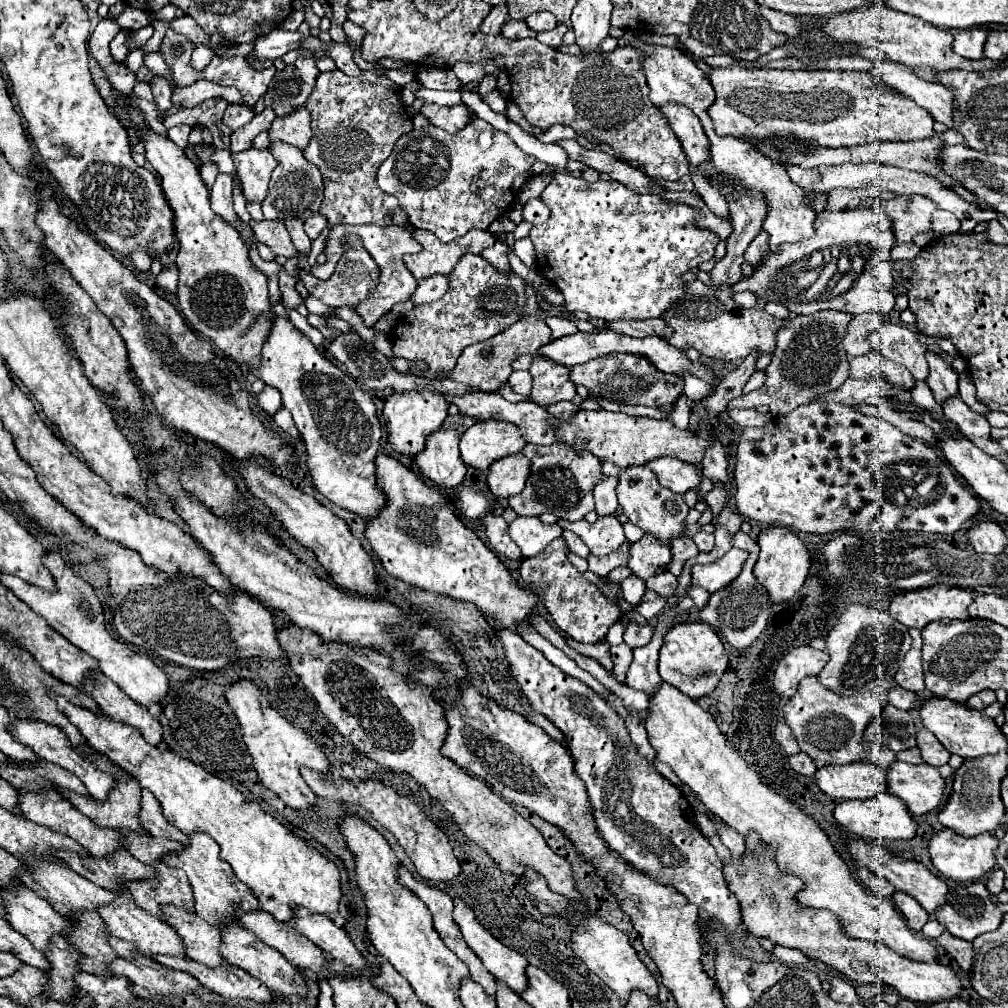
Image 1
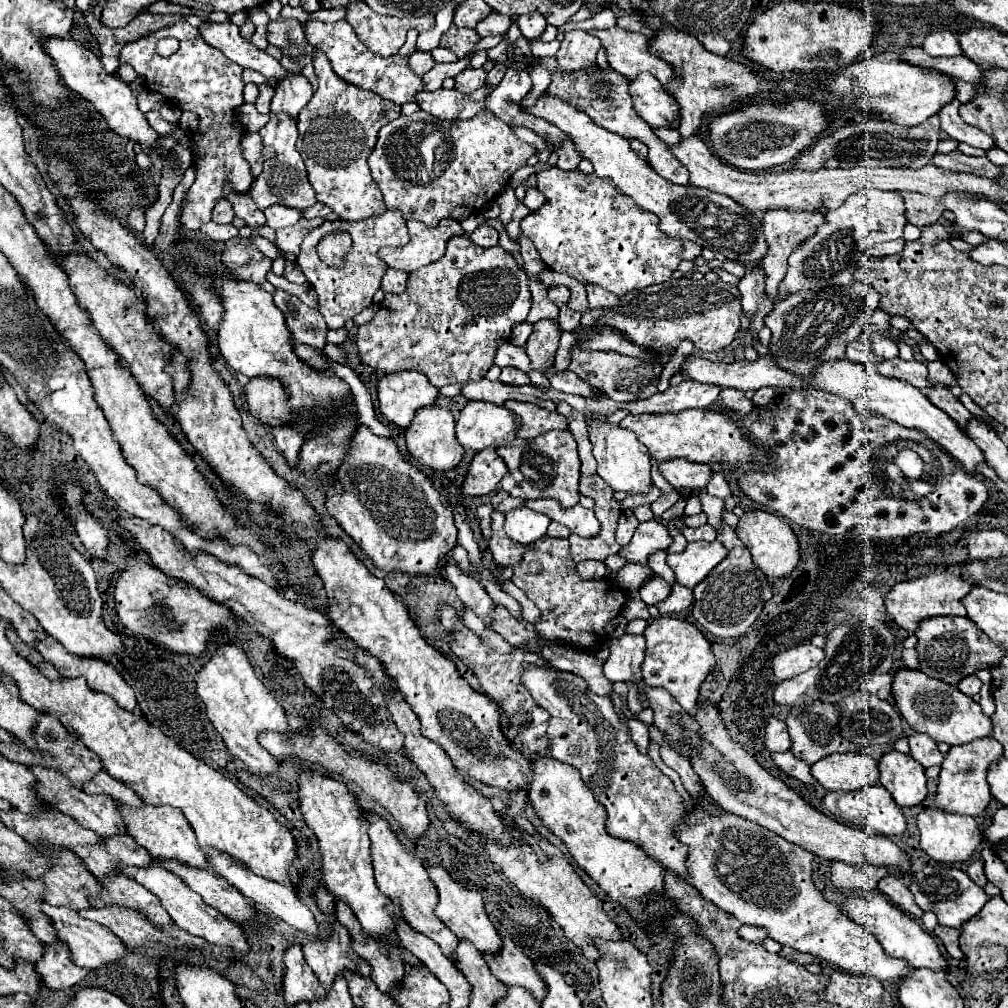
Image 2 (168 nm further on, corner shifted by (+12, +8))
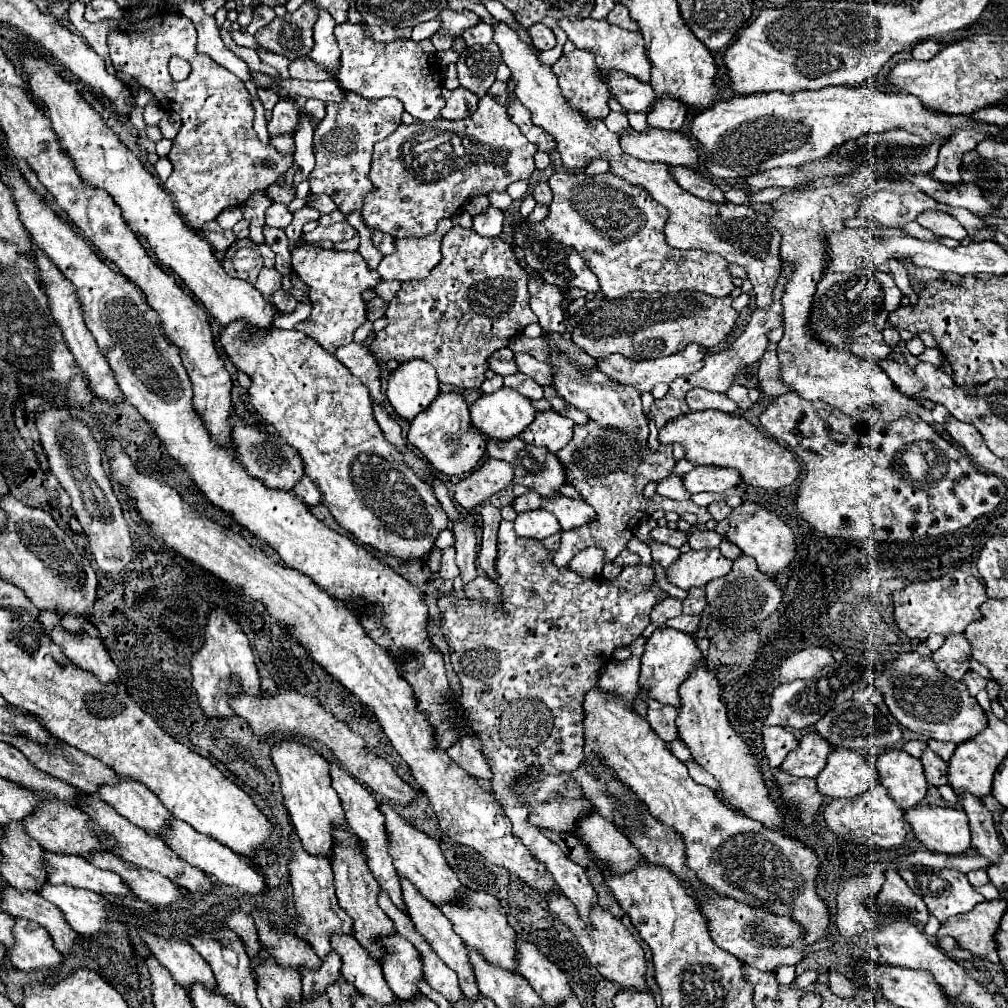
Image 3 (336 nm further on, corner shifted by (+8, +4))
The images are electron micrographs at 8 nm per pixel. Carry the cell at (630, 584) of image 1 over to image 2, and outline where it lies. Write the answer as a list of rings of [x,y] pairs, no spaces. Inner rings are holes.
[[[627,592],[627,602],[625,602],[625,608],[623,608],[623,616],[627,620],[633,620],[633,618],[649,618],[649,612],[643,604],[643,600],[639,598],[637,592]]]

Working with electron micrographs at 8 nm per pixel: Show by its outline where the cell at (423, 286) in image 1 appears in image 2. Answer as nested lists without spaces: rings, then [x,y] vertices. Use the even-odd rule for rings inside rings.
[[[391,268],[391,270],[383,276],[381,290],[383,290],[383,292],[401,294],[401,292],[405,292],[405,290],[407,290],[407,282],[409,282],[409,274],[407,274],[407,272]]]

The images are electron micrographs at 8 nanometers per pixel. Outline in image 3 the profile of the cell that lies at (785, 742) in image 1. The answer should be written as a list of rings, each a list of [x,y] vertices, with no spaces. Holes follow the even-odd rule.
[[[763,726],[761,736],[763,736],[763,748],[765,748],[765,758],[769,768],[779,766],[785,760],[785,756],[791,750],[795,750],[799,744],[793,732],[779,726]]]

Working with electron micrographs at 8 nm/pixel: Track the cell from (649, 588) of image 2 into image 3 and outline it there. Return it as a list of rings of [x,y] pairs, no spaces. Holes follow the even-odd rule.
[[[669,596],[669,600],[663,600],[663,602],[659,602],[653,608],[653,612],[651,612],[651,624],[655,628],[665,628],[667,626],[667,620],[669,618],[675,618],[679,614],[681,614],[681,600]]]

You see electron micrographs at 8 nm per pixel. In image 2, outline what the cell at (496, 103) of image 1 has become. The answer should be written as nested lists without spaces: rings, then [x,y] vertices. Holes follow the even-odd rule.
[[[465,68],[455,76],[455,88],[463,94],[469,94],[477,90],[487,78],[487,72],[483,68]]]

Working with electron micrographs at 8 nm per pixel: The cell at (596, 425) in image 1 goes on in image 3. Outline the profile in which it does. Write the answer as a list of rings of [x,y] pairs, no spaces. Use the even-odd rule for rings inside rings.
[[[703,410],[703,412],[691,412],[685,416],[679,416],[659,430],[659,442],[681,444],[687,450],[685,458],[693,464],[737,468],[743,482],[763,490],[773,490],[773,492],[783,490],[791,486],[801,474],[801,464],[797,462],[791,450],[763,436],[753,424],[749,424],[745,418],[737,414],[725,414],[719,410]]]

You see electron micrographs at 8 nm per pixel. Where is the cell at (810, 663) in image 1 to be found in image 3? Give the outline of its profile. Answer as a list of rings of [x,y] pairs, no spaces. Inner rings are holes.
[[[811,646],[811,648],[805,648],[805,650],[789,656],[787,660],[783,660],[781,678],[789,680],[789,682],[797,680],[797,678],[809,680],[831,662],[833,662],[833,656],[827,648]]]

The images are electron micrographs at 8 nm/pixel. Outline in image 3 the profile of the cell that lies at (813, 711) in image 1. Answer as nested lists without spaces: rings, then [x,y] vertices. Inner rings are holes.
[[[805,732],[799,746],[791,754],[787,754],[779,770],[797,778],[817,778],[817,774],[827,764],[829,752],[831,744],[827,744],[819,734]]]

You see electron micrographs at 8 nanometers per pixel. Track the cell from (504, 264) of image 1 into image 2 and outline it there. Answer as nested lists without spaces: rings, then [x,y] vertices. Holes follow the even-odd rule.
[[[483,224],[483,226],[479,226],[473,234],[469,234],[469,238],[471,238],[477,246],[481,246],[481,248],[491,248],[491,246],[497,246],[499,234],[497,234],[495,228]]]

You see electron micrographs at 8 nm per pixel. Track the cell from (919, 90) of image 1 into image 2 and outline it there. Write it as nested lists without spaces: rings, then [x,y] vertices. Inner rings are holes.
[[[951,100],[949,104],[945,104],[945,106],[937,112],[937,116],[939,116],[939,120],[941,120],[941,130],[945,130],[951,138],[955,138],[955,140],[959,140],[959,142],[965,142],[965,144],[969,144],[969,146],[983,148],[983,150],[993,148],[995,144],[993,144],[991,136],[987,136],[985,132],[977,130],[975,126],[965,124],[965,122],[959,118],[959,112],[957,112],[959,104],[961,104],[959,100]]]

